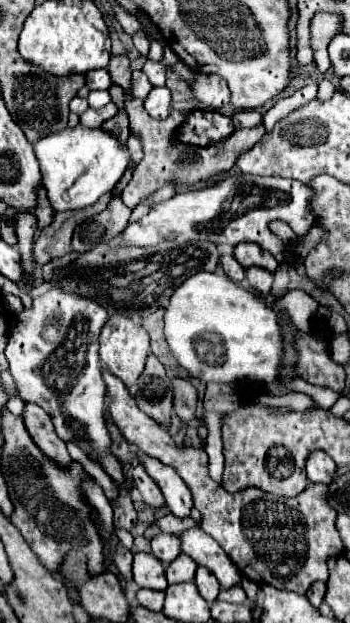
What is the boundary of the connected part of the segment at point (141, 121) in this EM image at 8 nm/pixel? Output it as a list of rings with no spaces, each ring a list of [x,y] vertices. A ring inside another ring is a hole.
[[[125,99],[125,111],[129,115],[131,131],[139,133],[139,137],[143,141],[143,151],[145,151],[143,161],[137,165],[137,169],[133,171],[131,181],[127,183],[127,187],[121,193],[123,203],[129,205],[131,209],[141,199],[145,199],[153,191],[161,189],[167,181],[173,181],[177,185],[177,191],[179,191],[183,187],[195,185],[195,183],[205,181],[205,179],[209,179],[213,175],[229,171],[235,165],[237,157],[245,149],[253,147],[265,135],[265,125],[261,123],[261,125],[251,127],[251,129],[235,129],[225,141],[217,141],[217,143],[213,143],[209,147],[193,147],[193,145],[183,145],[183,143],[175,141],[175,133],[177,133],[179,125],[185,121],[183,113],[179,113],[179,111],[173,109],[171,115],[165,121],[153,119],[153,117],[149,117],[149,113],[145,113],[145,107],[143,107],[141,99]]]

